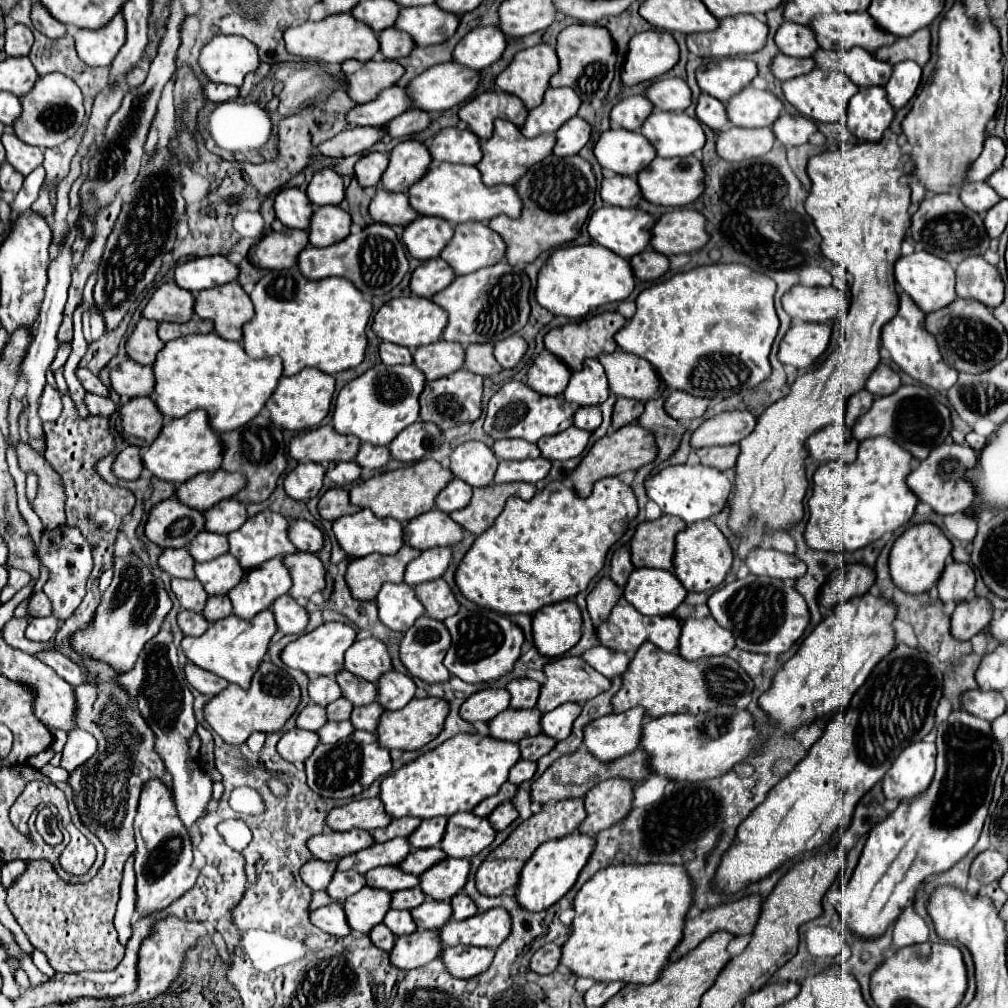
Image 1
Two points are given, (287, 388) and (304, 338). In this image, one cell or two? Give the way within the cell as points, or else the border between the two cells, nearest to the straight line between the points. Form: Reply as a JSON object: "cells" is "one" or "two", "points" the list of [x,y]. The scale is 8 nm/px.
{"cells":"two","points":[[283,374],[288,377],[294,376],[305,368],[313,367],[325,374],[334,376]]}

